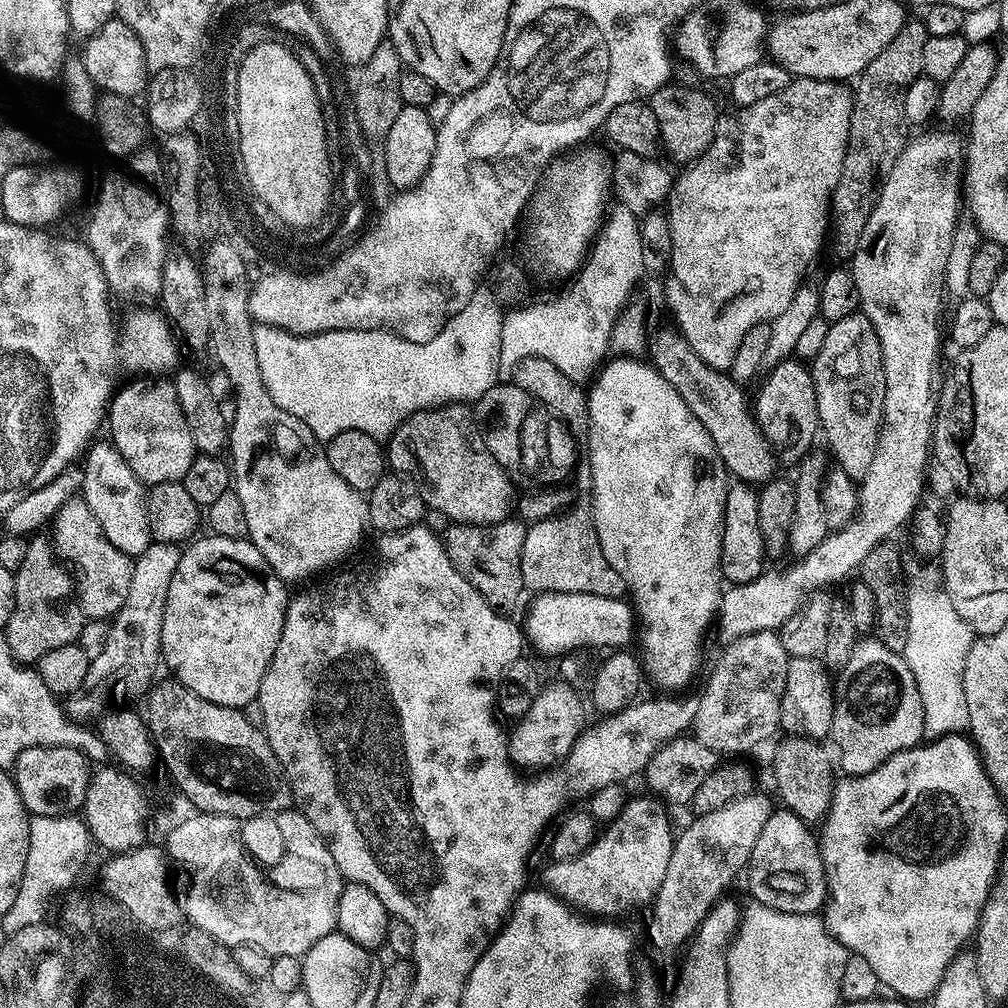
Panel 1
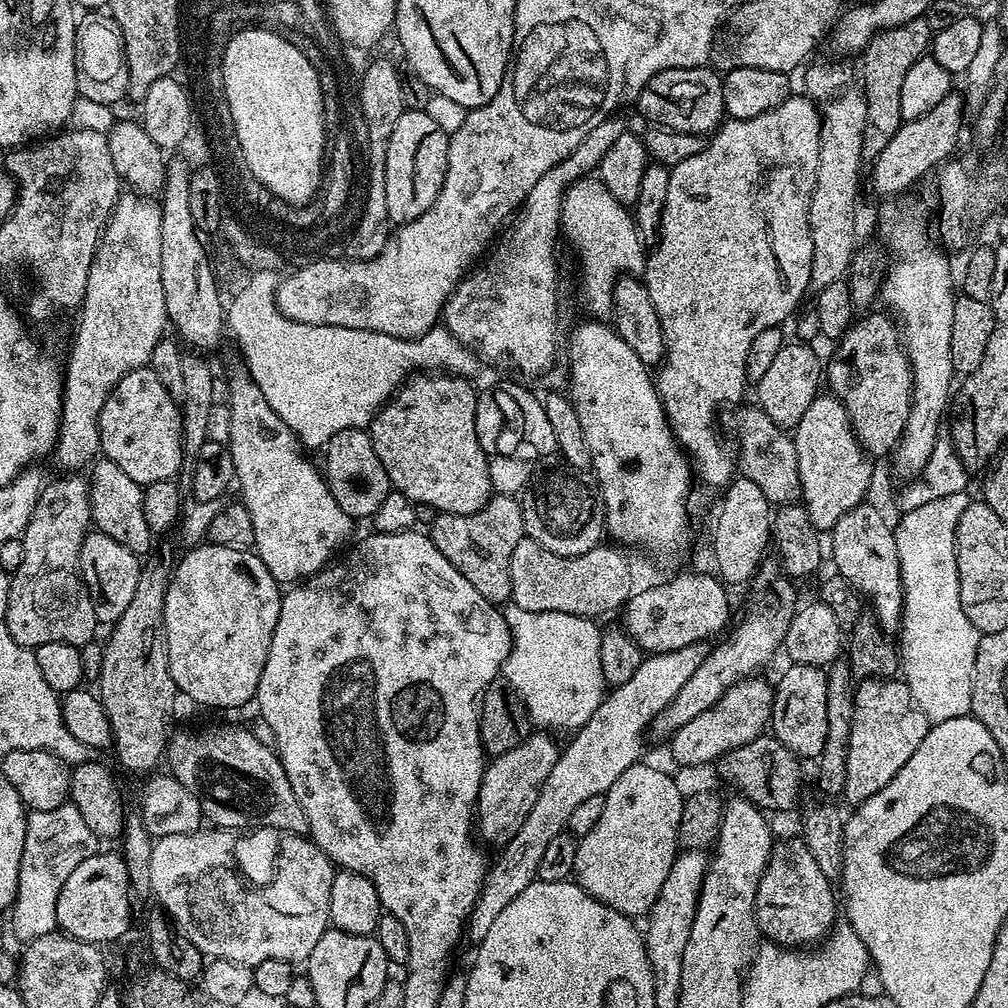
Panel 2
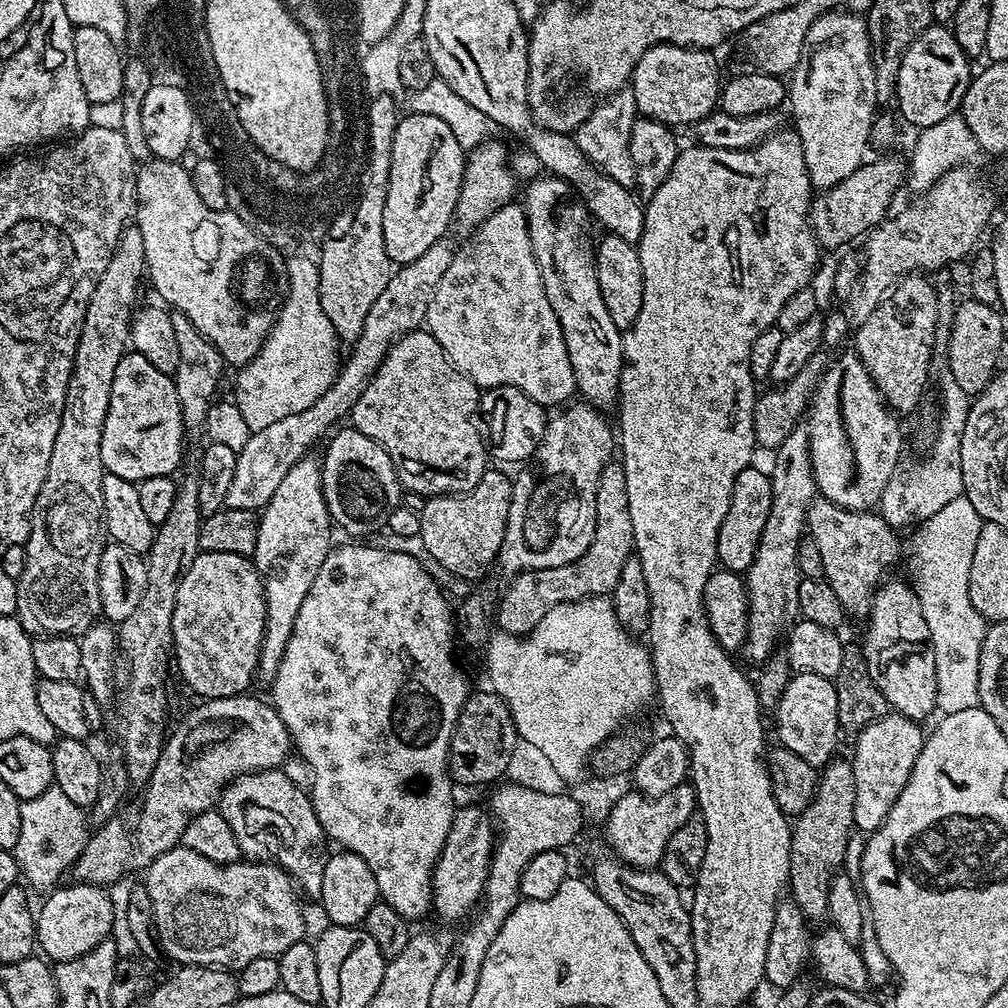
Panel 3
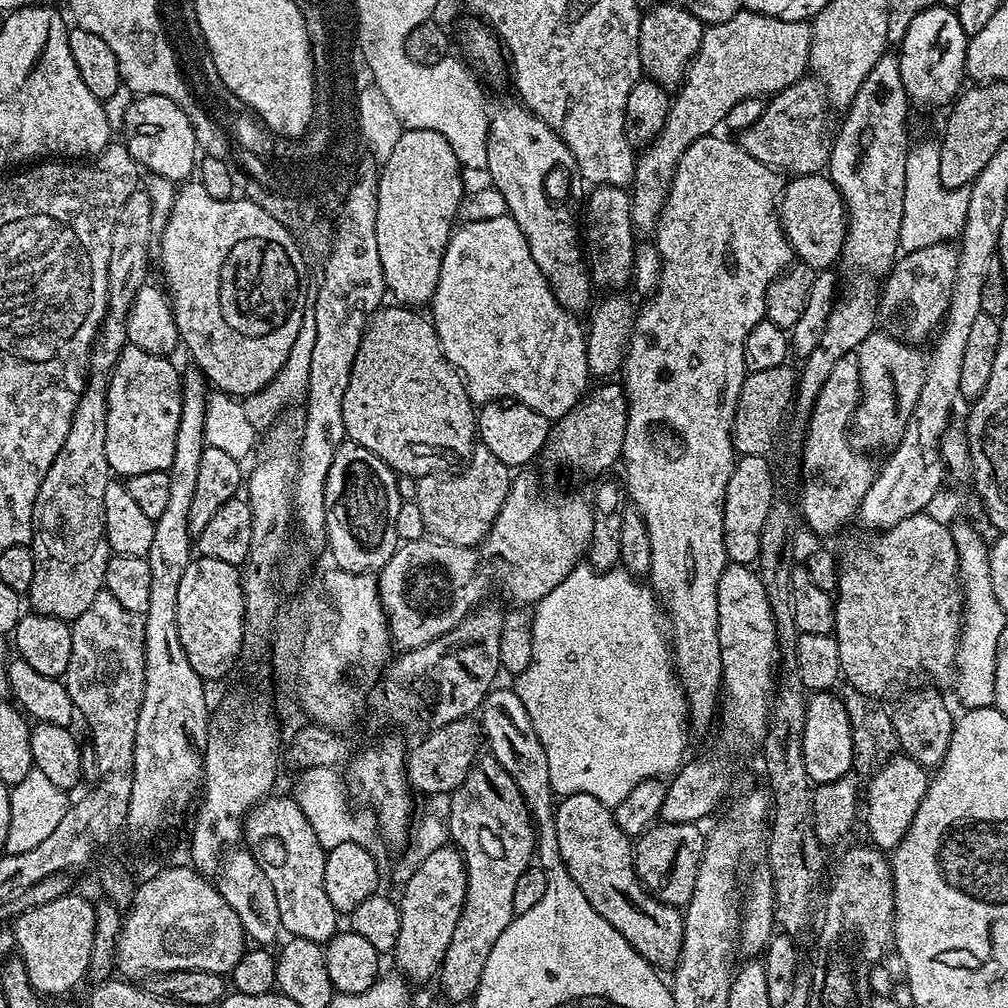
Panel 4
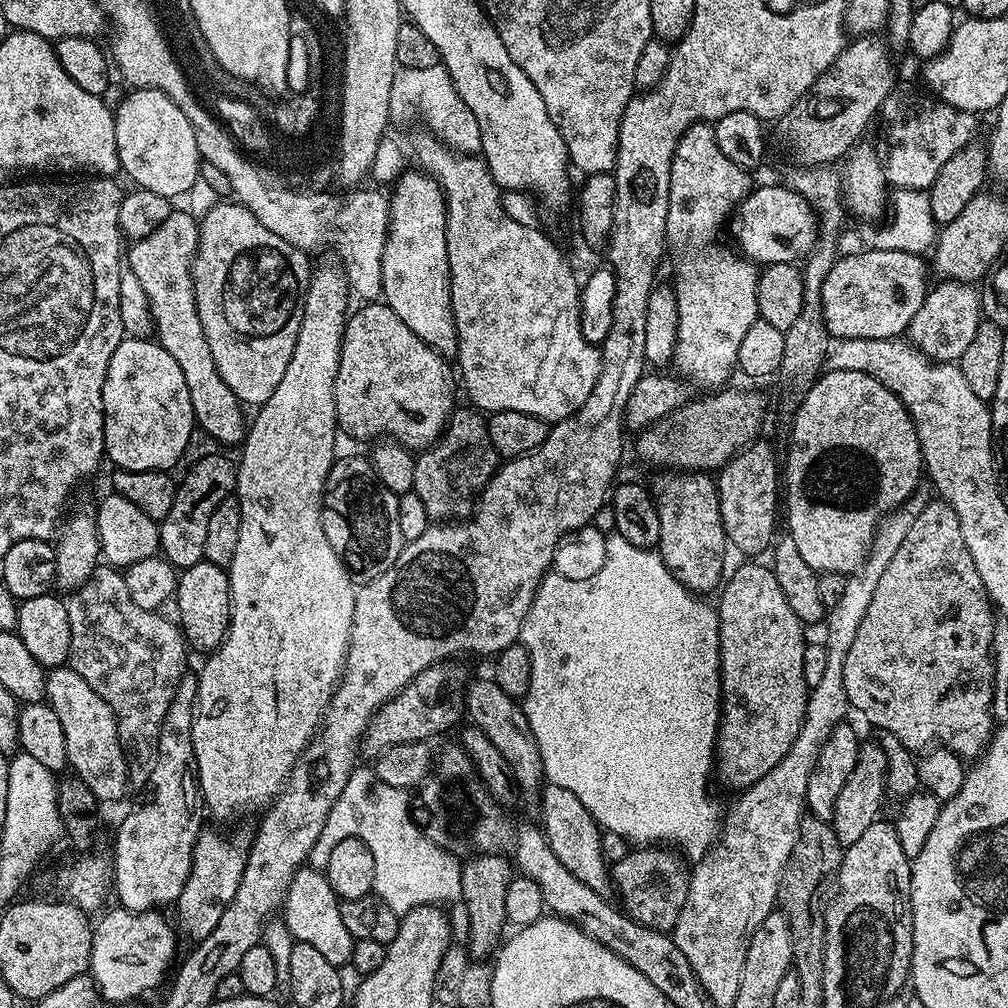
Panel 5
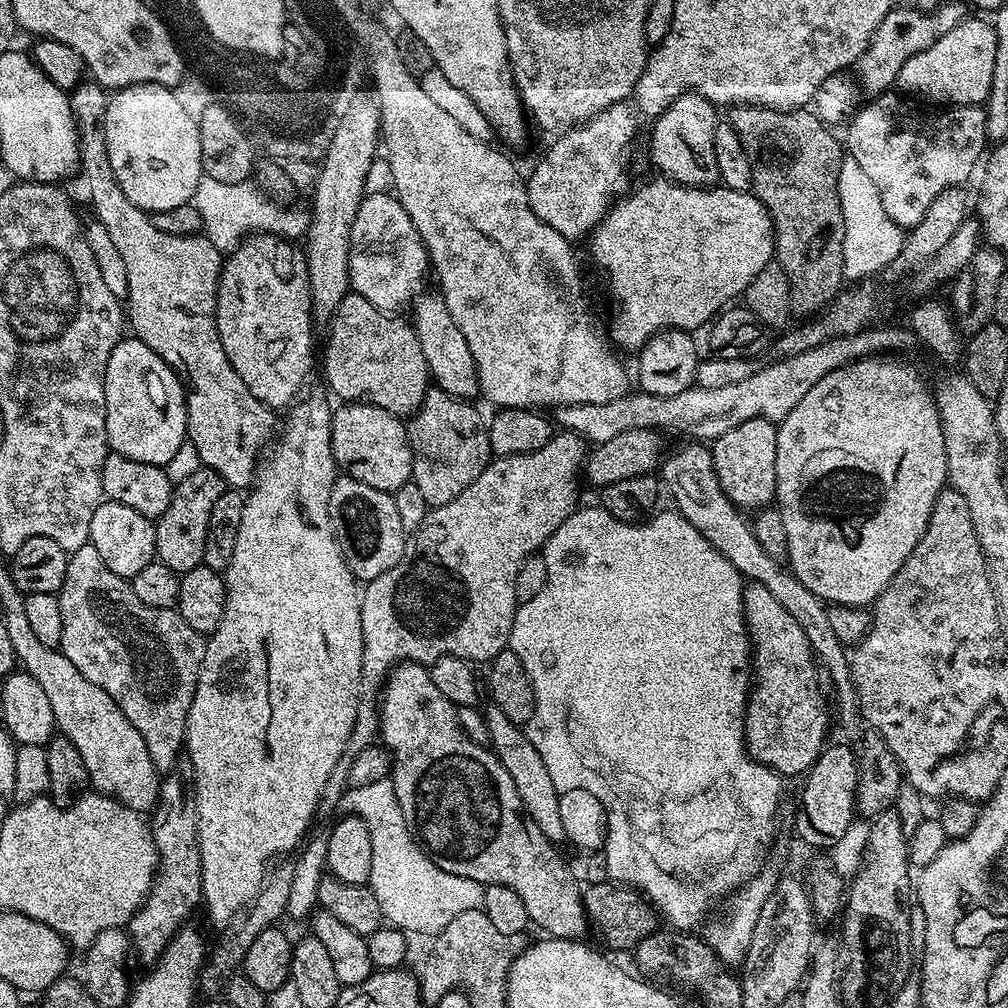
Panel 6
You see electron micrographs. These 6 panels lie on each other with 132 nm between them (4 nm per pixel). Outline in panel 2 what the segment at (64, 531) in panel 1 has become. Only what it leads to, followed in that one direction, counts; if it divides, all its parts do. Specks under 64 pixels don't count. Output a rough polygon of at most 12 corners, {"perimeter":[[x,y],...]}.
{"perimeter":[[98,530],[78,567],[97,621],[115,624],[138,590],[141,557]]}

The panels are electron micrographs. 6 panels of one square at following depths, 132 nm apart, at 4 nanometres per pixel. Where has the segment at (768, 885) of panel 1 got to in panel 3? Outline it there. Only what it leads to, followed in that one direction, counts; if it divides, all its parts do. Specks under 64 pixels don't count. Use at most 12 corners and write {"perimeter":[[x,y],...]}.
{"perimeter":[[793,902],[776,909],[764,979],[776,990],[805,975],[867,993],[860,949],[833,926],[808,945]]}

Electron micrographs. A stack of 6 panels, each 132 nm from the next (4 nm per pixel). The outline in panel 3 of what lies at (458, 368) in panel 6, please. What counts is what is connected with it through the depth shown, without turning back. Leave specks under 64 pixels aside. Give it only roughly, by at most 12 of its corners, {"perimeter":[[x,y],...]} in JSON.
{"perimeter":[[442,119],[396,122],[382,234],[401,266],[449,231],[466,150]]}

